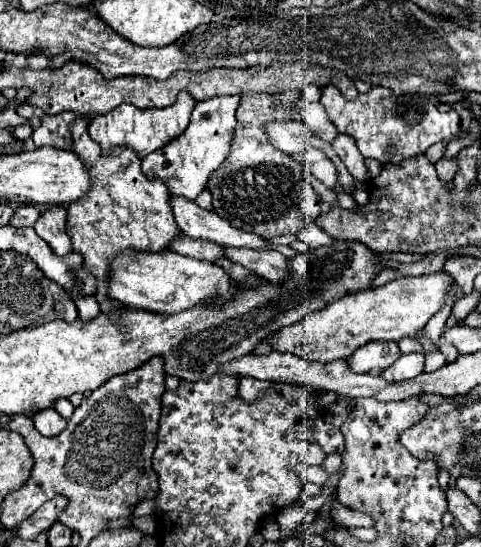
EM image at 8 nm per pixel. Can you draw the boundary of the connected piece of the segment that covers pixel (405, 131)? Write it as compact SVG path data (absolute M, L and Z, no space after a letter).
M326 86L322 90L320 102L330 122L336 126L336 130L352 136L364 158L376 158L382 164L388 164L388 162L396 164L396 162L402 162L404 158L424 154L432 144L450 140L452 136L458 136L460 132L460 116L456 112L440 112L432 102L424 102L418 96L392 96L386 88L378 88L376 92L368 92L368 94L358 94L356 100L348 102L344 100L344 96L340 94L336 86Z

